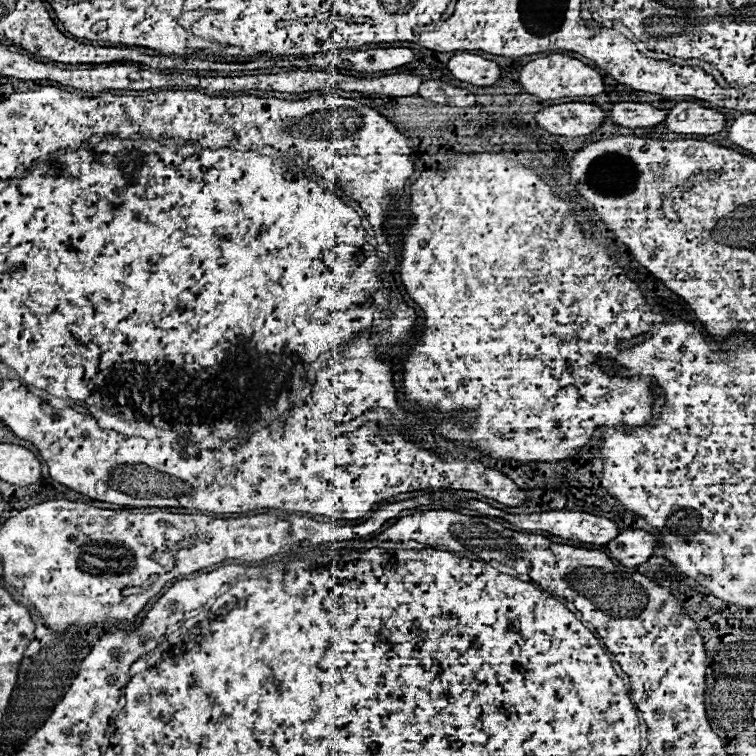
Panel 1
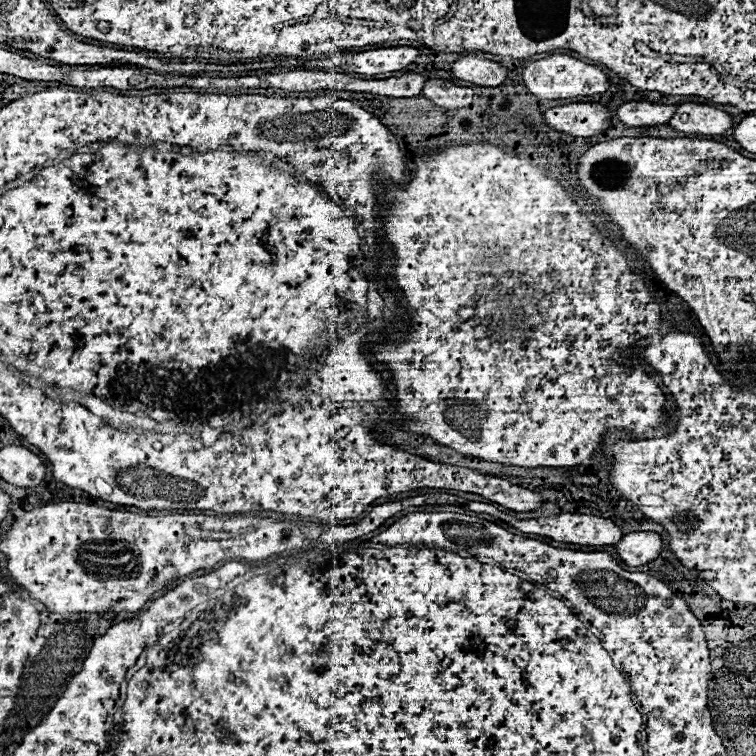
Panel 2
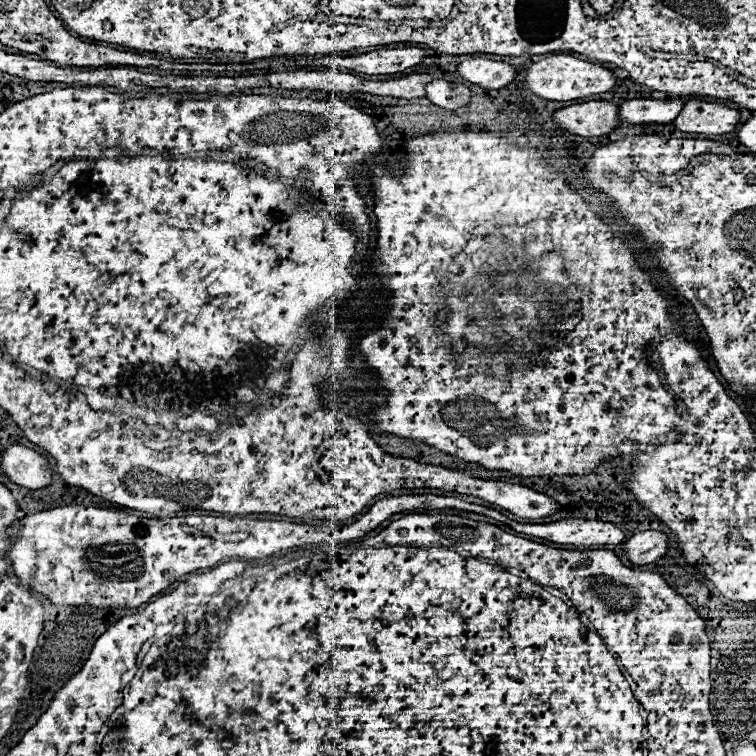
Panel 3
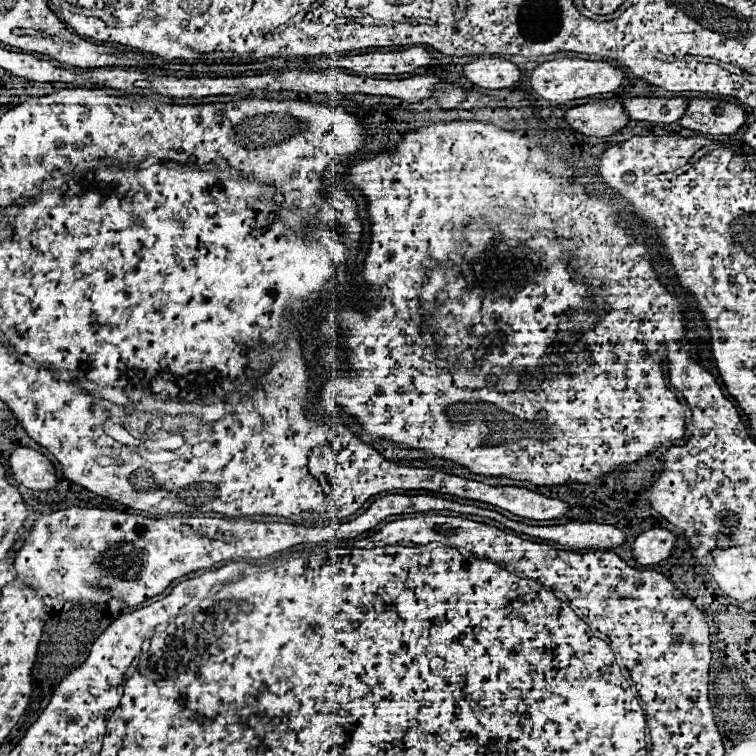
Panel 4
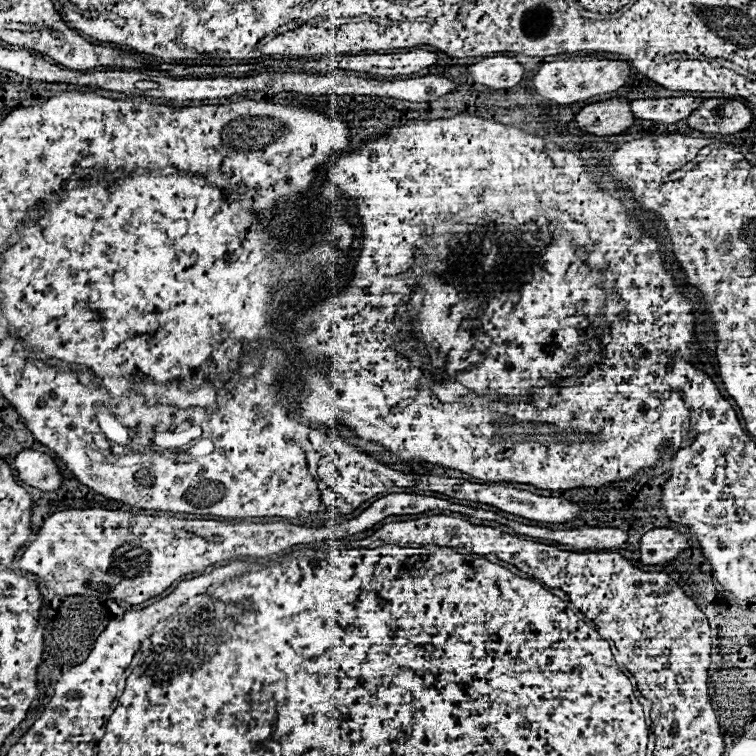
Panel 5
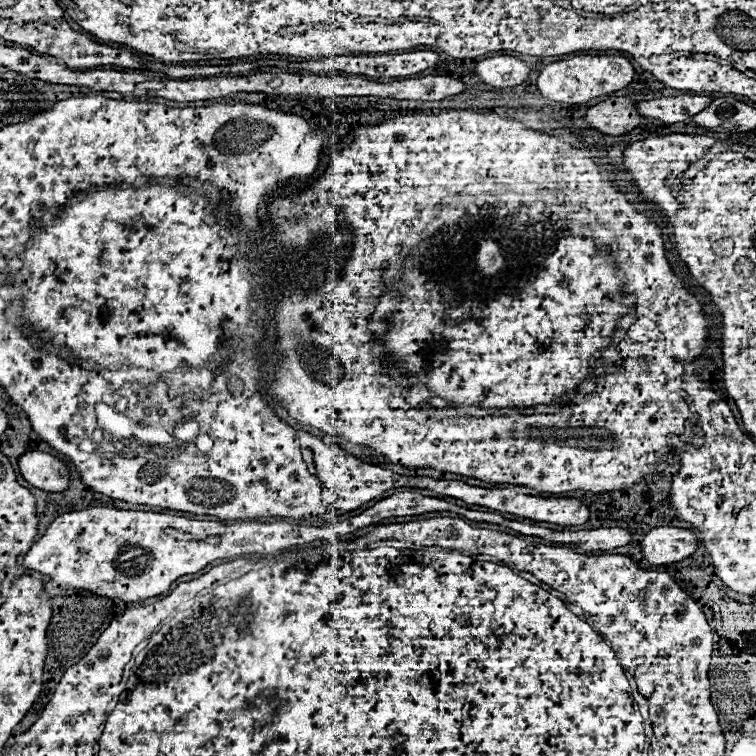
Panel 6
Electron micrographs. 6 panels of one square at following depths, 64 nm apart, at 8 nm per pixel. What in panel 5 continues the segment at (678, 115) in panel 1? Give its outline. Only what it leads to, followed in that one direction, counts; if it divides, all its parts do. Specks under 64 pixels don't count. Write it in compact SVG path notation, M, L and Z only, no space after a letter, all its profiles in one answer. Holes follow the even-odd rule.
M710 98L688 118L688 126L700 132L736 134L754 122L754 114L742 102L728 98Z

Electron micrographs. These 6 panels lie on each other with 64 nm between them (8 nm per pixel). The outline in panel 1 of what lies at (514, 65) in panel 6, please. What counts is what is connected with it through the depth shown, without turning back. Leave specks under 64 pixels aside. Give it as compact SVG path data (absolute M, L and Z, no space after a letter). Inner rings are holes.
M456 54L448 62L448 70L462 82L474 86L492 86L500 80L500 66L492 60L486 60L476 54Z

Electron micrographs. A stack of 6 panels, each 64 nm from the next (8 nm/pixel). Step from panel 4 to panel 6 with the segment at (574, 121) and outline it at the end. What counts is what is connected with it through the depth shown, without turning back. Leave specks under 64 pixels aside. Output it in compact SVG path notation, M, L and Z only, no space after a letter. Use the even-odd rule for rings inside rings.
M608 98L606 102L600 102L592 108L588 108L584 120L610 136L620 136L632 132L636 126L640 126L640 112L636 108L636 102L630 98Z

